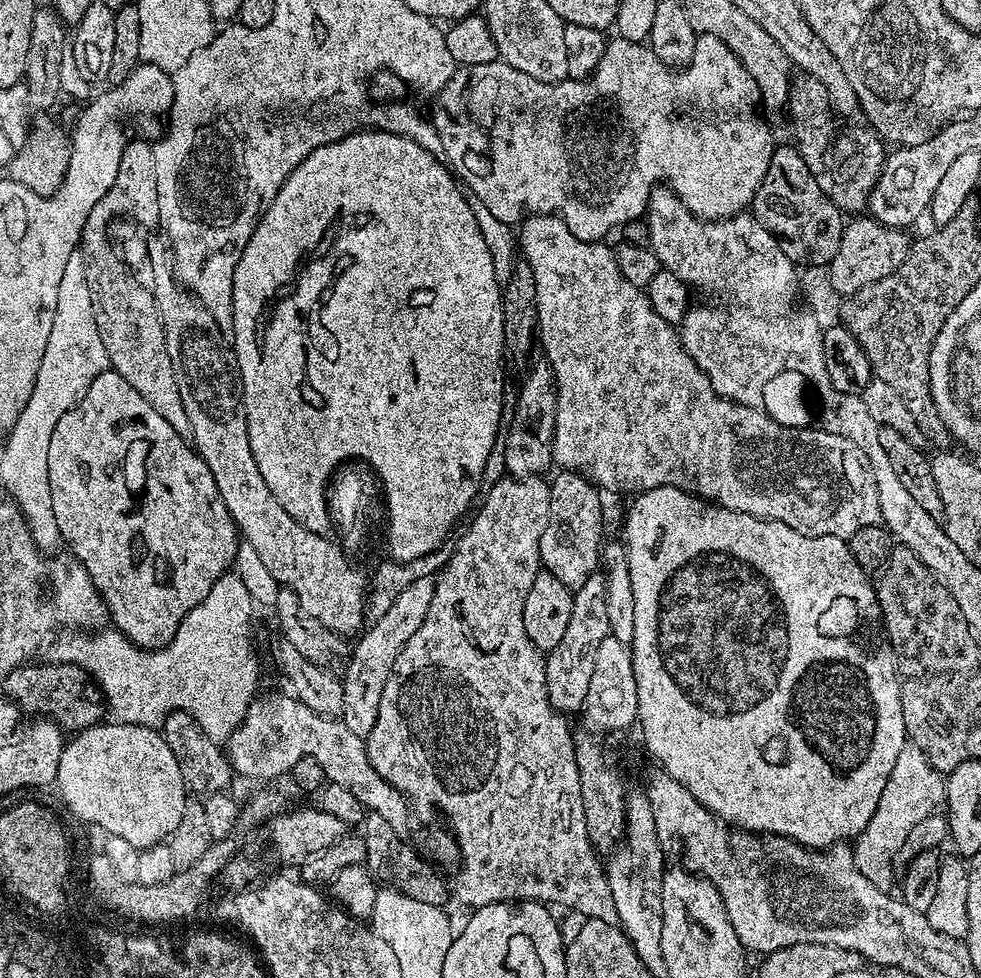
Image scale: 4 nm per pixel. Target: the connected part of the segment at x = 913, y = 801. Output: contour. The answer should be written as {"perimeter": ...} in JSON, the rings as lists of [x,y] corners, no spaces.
{"perimeter":[[[911,746],[903,748],[894,762],[894,770],[890,770],[890,778],[886,782],[886,790],[882,790],[882,798],[878,798],[878,806],[874,810],[874,818],[870,818],[870,822],[866,822],[866,830],[862,830],[862,834],[857,836],[854,841],[856,865],[860,873],[865,878],[870,878],[870,882],[874,886],[878,886],[878,890],[891,893],[894,888],[894,880],[892,884],[892,868],[894,869],[896,864],[898,850],[902,850],[902,842],[906,842],[910,829],[918,822],[922,822],[922,818],[926,818],[932,812],[937,811],[944,803],[945,777],[926,758],[926,754],[922,754],[922,750]]]}

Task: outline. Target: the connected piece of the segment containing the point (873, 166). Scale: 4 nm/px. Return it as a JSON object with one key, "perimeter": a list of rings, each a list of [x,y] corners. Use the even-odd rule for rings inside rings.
{"perimeter":[[[797,75],[790,86],[786,116],[792,119],[794,146],[802,154],[814,182],[834,202],[841,213],[860,214],[868,207],[868,199],[884,169],[885,141],[867,127],[855,128],[855,123],[841,117],[832,106],[828,91],[813,76]]]}

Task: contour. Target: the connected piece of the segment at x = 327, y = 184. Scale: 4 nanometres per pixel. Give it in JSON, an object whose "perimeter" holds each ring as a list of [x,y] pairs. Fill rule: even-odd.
{"perimeter":[[[361,130],[351,132],[349,136],[343,136],[341,140],[330,142],[326,146],[318,146],[297,166],[286,178],[286,182],[276,191],[276,197],[268,203],[264,214],[256,224],[254,234],[250,234],[250,240],[246,242],[246,250],[242,250],[242,258],[238,258],[238,266],[234,266],[234,286],[232,287],[232,330],[230,333],[230,347],[236,358],[236,371],[240,373],[240,394],[244,398],[244,413],[246,414],[246,426],[250,434],[250,450],[254,450],[254,462],[258,462],[258,470],[266,486],[270,486],[270,494],[278,498],[278,506],[298,522],[298,526],[306,526],[319,536],[329,531],[330,521],[328,517],[327,498],[325,489],[328,487],[330,475],[340,464],[350,459],[363,460],[376,473],[382,481],[382,496],[388,499],[388,548],[393,560],[413,560],[422,558],[441,547],[444,540],[452,532],[452,527],[460,520],[460,515],[473,507],[472,499],[481,491],[480,479],[484,476],[484,467],[492,456],[492,447],[497,447],[498,437],[502,432],[502,420],[500,415],[504,412],[504,360],[506,361],[506,349],[504,346],[504,323],[502,322],[502,298],[500,293],[502,285],[496,281],[496,267],[492,262],[492,255],[486,246],[486,238],[476,221],[476,215],[472,209],[473,201],[466,195],[465,189],[458,183],[457,177],[439,159],[428,153],[429,149],[417,140],[411,140],[405,136],[399,136],[396,132],[381,132],[379,130]],[[296,260],[301,268],[296,272]]]}

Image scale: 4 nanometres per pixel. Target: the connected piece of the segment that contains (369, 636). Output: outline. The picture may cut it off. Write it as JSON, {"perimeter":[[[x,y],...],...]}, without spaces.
{"perimeter":[[[433,577],[418,578],[418,582],[410,582],[402,594],[394,601],[394,606],[382,614],[382,618],[371,621],[363,629],[356,648],[351,649],[342,672],[344,689],[342,690],[341,717],[354,734],[368,737],[370,730],[374,730],[374,722],[378,722],[378,704],[382,702],[382,690],[386,690],[386,682],[394,670],[394,662],[398,662],[398,654],[414,638],[418,626],[426,622],[426,610],[430,610],[430,602],[434,602],[436,581]]]}

